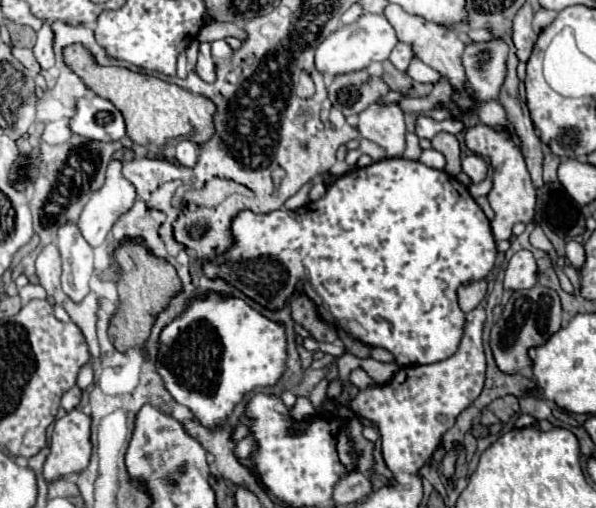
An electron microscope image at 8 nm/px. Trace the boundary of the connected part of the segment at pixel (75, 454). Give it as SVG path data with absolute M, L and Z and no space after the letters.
M74 409L54 423L50 453L44 463L44 481L56 481L68 473L86 469L92 455L90 417Z

